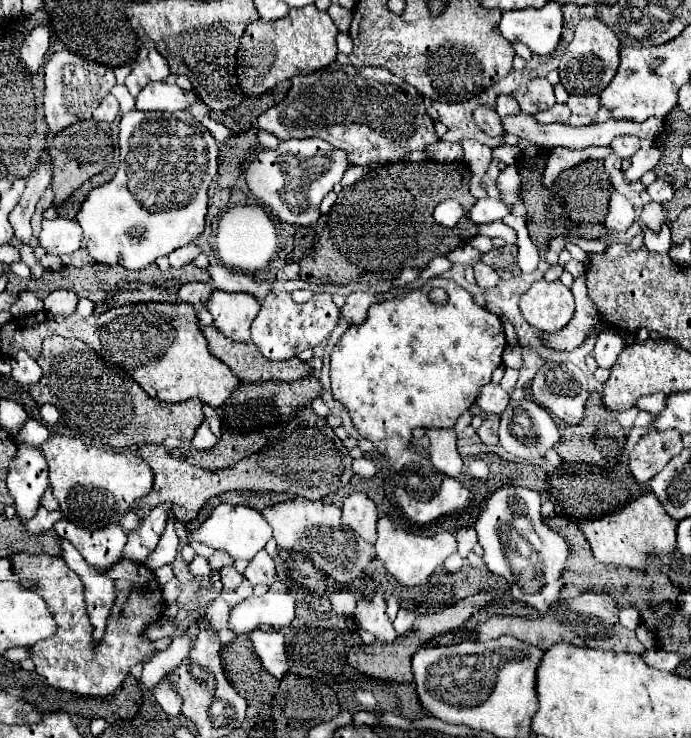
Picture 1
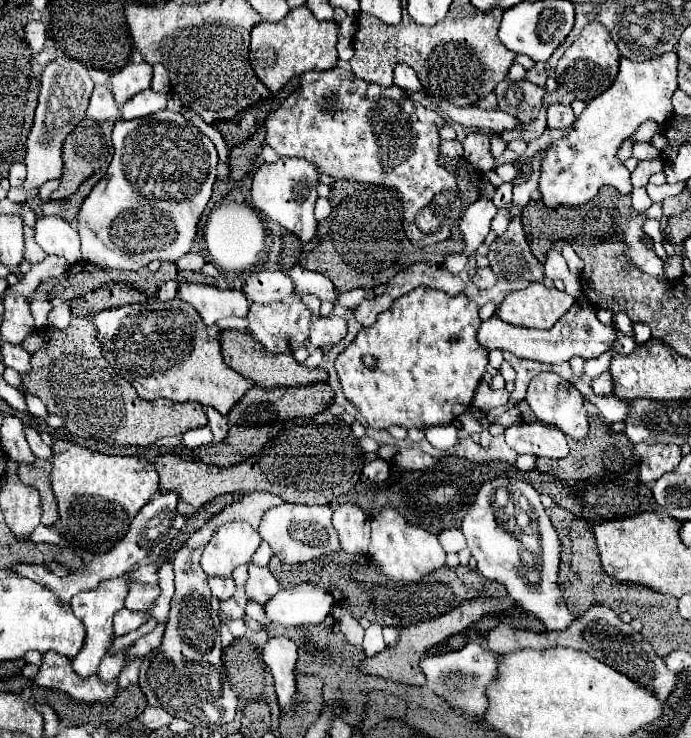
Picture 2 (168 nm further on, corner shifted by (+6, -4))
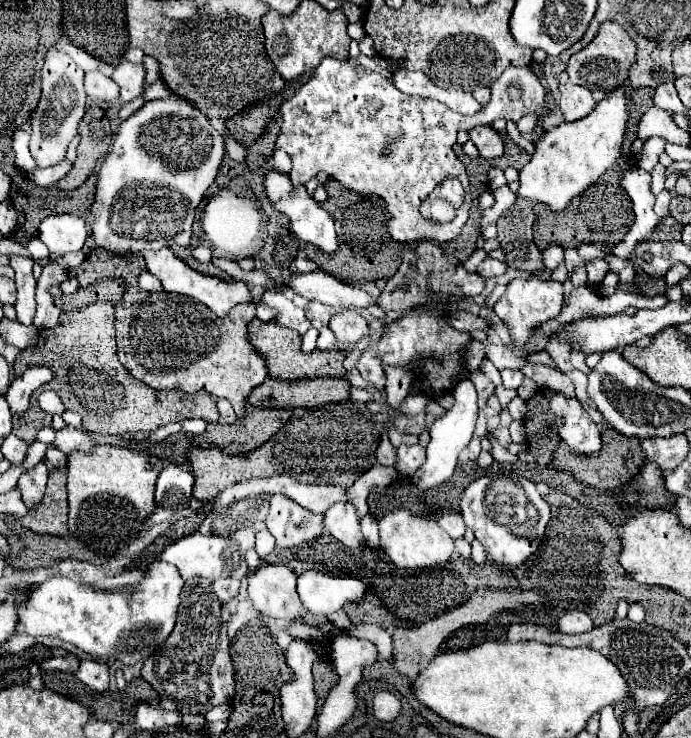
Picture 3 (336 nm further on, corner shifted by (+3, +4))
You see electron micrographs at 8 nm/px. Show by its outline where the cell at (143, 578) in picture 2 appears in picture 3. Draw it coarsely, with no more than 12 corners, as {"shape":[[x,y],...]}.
{"shape":[[257,522],[233,538],[189,534],[159,560],[189,578],[245,578]]}

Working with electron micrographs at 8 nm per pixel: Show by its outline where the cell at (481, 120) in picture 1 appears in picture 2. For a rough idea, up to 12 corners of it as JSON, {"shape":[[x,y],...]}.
{"shape":[[476,130],[464,140],[466,160],[482,174],[494,168],[490,136]]}

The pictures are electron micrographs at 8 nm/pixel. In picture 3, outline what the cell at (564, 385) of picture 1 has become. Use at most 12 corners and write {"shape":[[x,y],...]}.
{"shape":[[551,398],[559,438],[575,454],[597,454],[601,427],[577,398]]}

